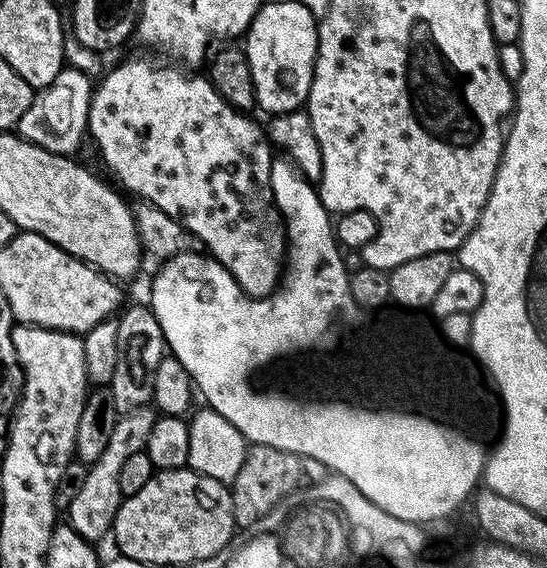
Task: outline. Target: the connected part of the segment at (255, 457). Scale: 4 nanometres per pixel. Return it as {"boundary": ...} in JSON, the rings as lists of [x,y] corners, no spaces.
{"boundary":[[[251,444],[246,451],[244,467],[240,467],[240,475],[236,475],[234,484],[229,486],[235,526],[237,526],[239,530],[253,530],[255,526],[257,526],[258,521],[264,519],[264,515],[268,515],[268,511],[272,511],[272,507],[276,507],[276,503],[285,501],[291,496],[289,493],[296,492],[301,485],[303,485],[303,487],[309,487],[320,482],[327,477],[327,475],[327,467],[324,463],[320,463],[320,459],[312,459],[308,455],[284,451],[280,447]]]}

